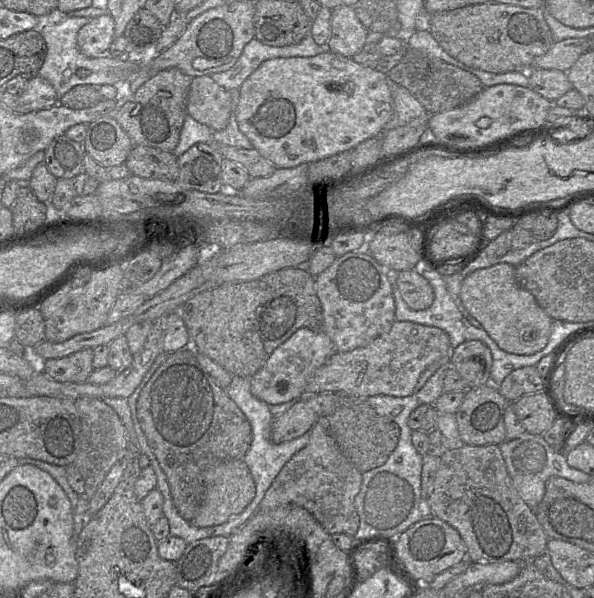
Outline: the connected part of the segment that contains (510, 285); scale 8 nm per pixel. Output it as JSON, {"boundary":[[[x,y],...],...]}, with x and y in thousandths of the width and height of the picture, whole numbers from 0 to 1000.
{"boundary":[[[840,440],[788,458],[778,472],[774,498],[788,522],[850,589],[896,594],[921,577],[931,533],[909,513],[897,493],[872,473],[867,445]]]}

